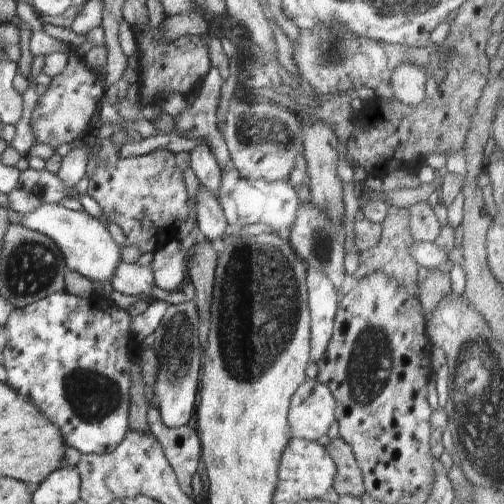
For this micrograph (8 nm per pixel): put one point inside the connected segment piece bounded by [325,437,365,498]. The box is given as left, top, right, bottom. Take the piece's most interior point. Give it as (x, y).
(348, 481)

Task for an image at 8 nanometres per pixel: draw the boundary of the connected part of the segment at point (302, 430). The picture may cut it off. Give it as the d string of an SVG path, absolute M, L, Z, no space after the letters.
M306 378L292 395L287 419L292 437L317 441L335 419L330 389L316 379Z

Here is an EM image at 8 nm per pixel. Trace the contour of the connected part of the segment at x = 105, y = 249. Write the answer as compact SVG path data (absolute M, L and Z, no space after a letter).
M40 203L30 212L21 215L20 225L27 229L41 232L52 239L64 255L68 271L78 271L91 281L109 282L114 269L121 260L121 248L97 218L86 211L78 212L60 205L60 203Z

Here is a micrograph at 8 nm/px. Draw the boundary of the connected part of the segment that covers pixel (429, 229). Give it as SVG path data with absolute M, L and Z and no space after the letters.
M420 201L407 209L411 237L415 241L434 243L441 227L432 207L426 201Z

